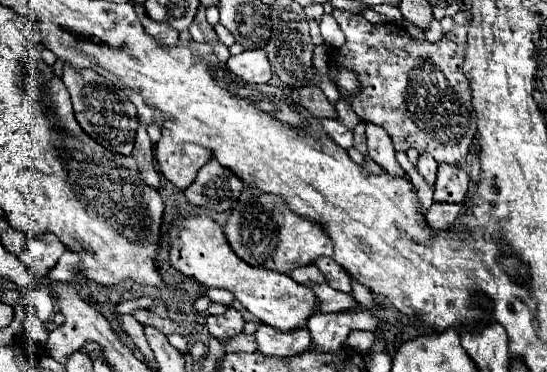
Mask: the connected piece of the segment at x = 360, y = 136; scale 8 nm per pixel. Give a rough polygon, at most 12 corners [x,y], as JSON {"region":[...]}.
{"region":[[366,126],[354,128],[354,146],[366,154]]}

